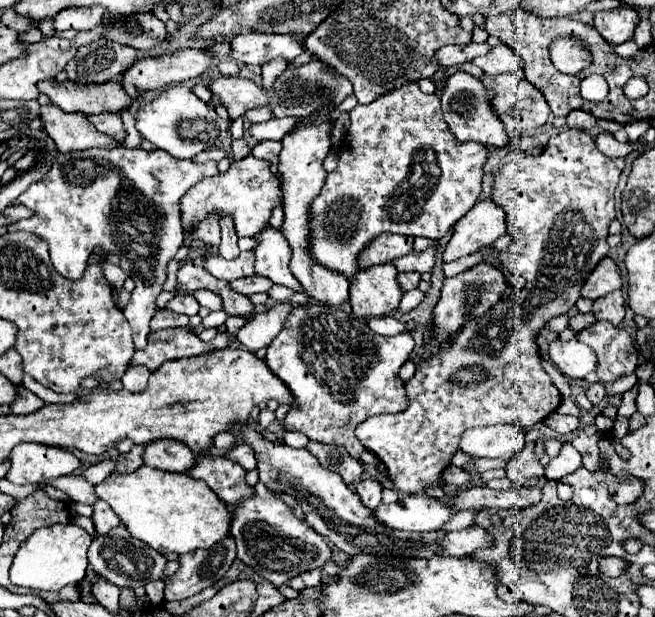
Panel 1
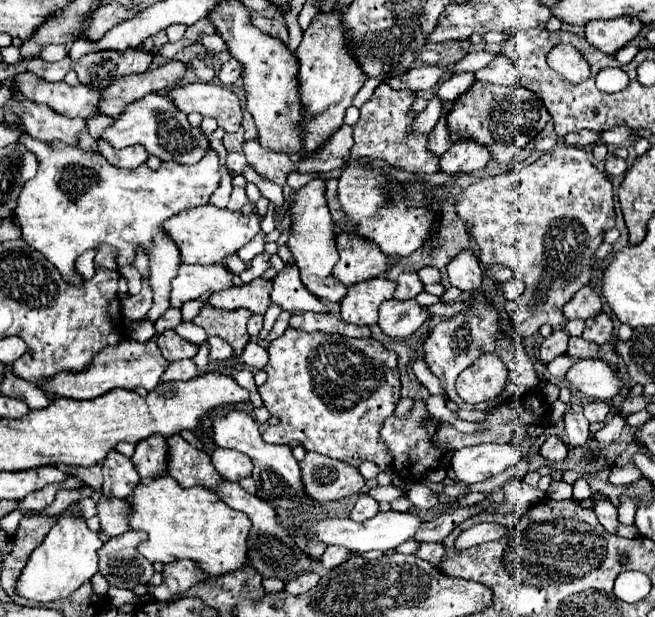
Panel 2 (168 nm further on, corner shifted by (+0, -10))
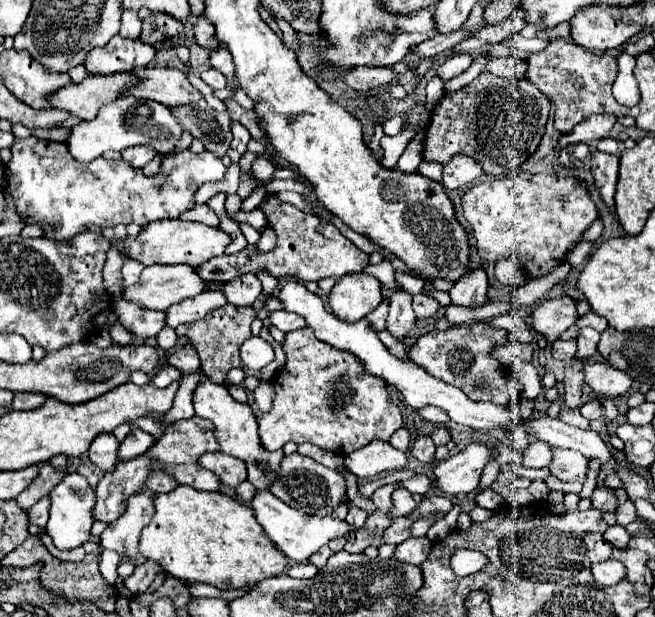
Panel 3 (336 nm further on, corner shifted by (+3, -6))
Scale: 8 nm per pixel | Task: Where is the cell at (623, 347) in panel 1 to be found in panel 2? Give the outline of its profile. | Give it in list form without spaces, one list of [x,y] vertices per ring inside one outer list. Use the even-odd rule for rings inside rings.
[[[570,338],[570,344],[568,344],[566,354],[570,358],[574,358],[574,360],[580,360],[580,358],[596,356],[600,350],[602,350],[602,346],[596,344],[596,342],[586,342],[584,338]]]

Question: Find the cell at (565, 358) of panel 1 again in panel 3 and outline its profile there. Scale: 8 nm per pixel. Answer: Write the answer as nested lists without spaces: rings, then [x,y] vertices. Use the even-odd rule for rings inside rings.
[[[593,360],[585,364],[585,382],[593,388],[593,392],[605,398],[625,396],[633,386],[633,378],[627,372]]]

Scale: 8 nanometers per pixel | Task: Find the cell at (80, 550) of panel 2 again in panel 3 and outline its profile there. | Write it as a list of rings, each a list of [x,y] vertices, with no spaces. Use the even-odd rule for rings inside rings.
[[[69,474],[61,484],[57,484],[51,492],[51,506],[49,506],[49,522],[47,522],[47,534],[51,534],[53,544],[59,550],[73,550],[83,546],[83,542],[91,536],[91,524],[93,524],[93,506],[95,506],[95,492],[91,490],[89,482],[79,474]]]

